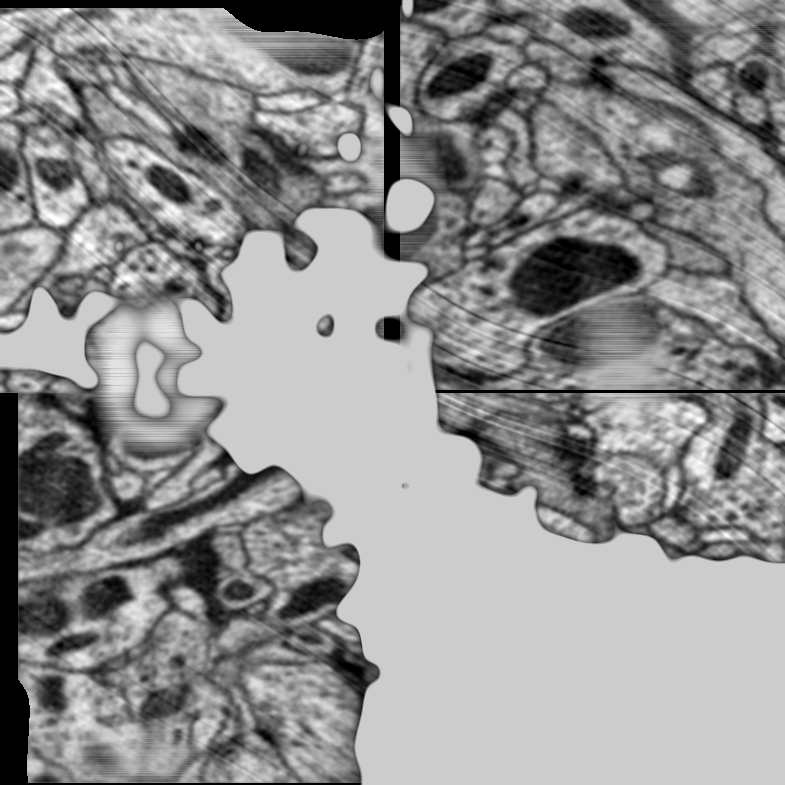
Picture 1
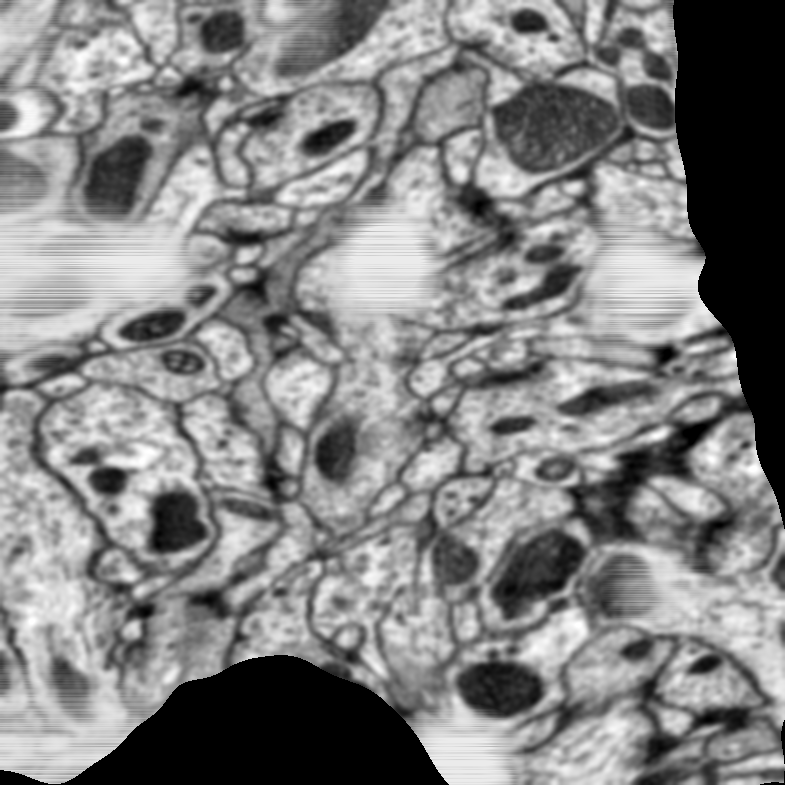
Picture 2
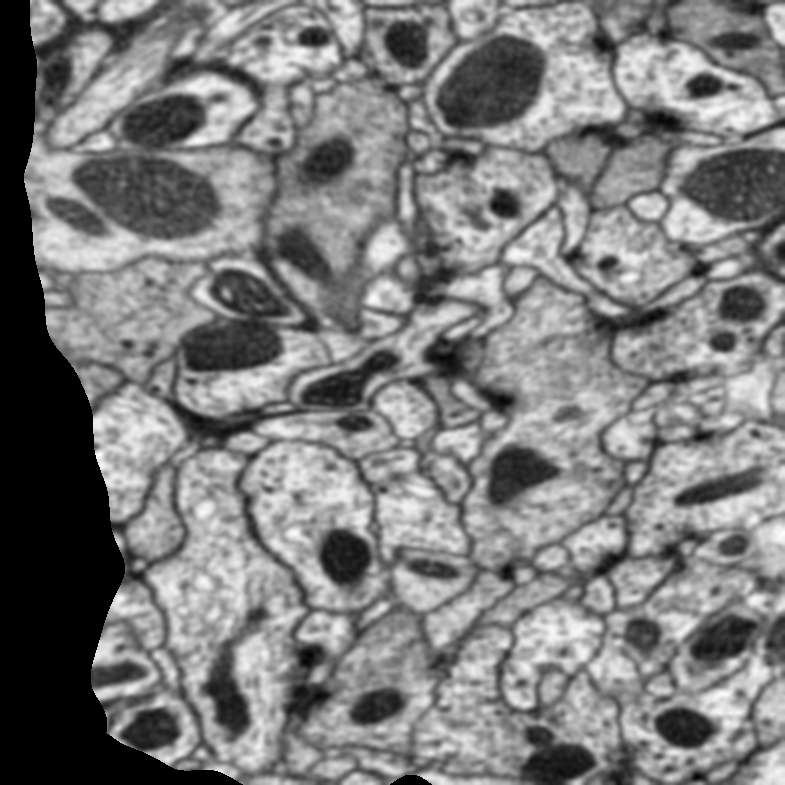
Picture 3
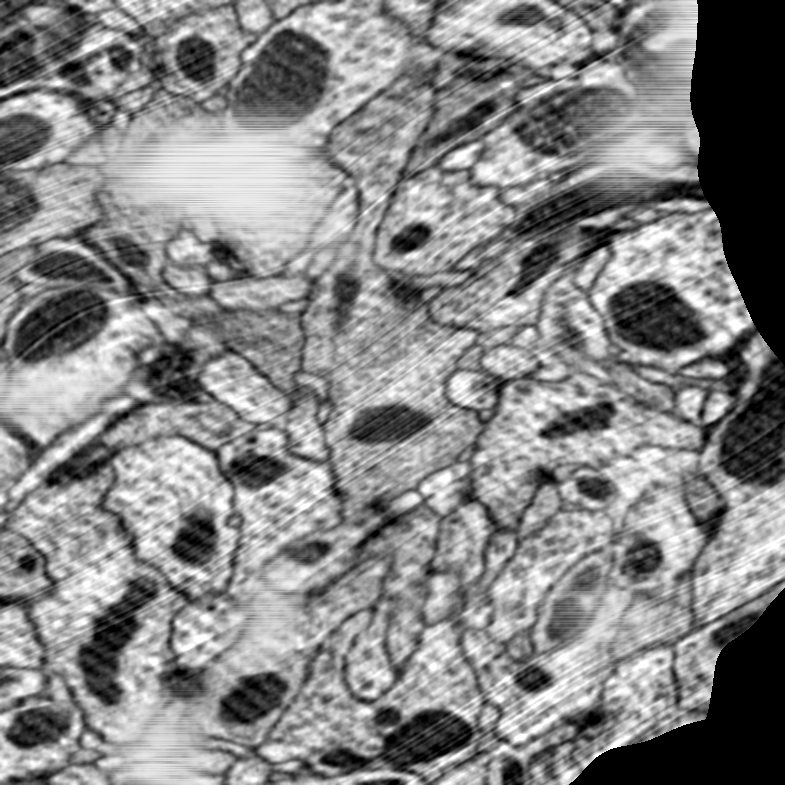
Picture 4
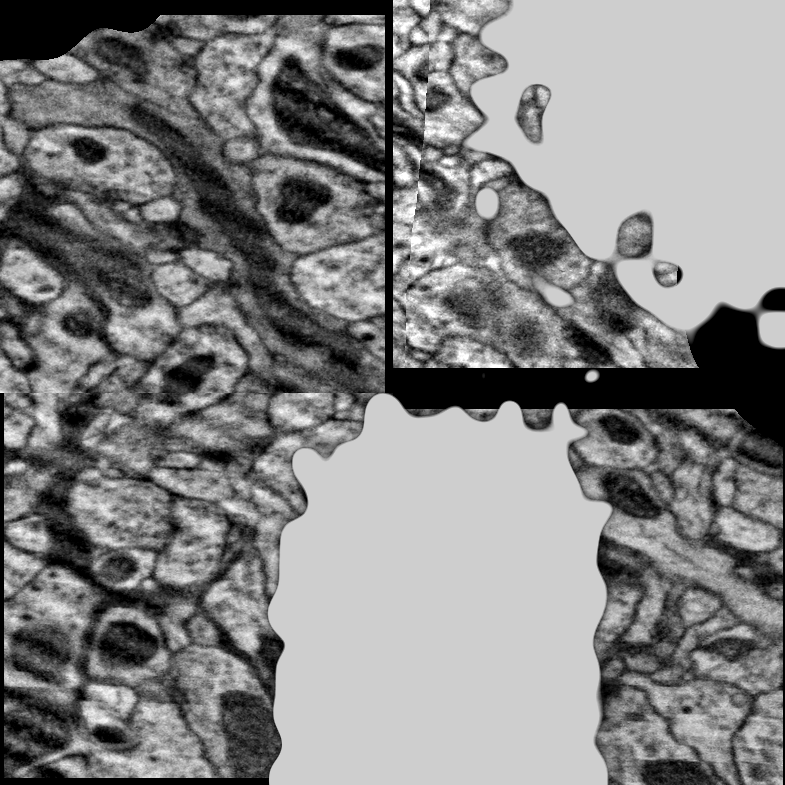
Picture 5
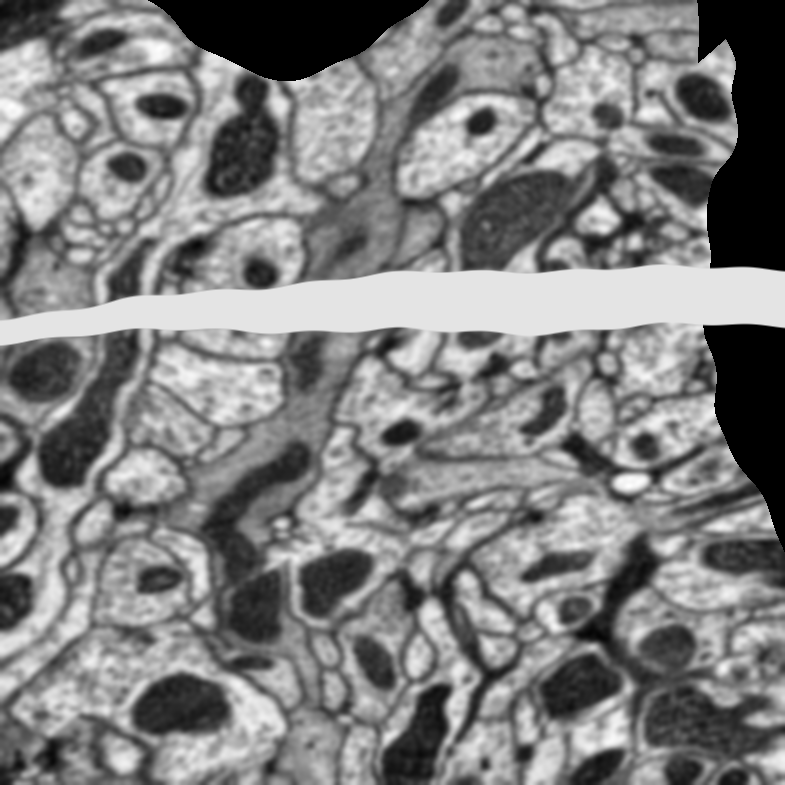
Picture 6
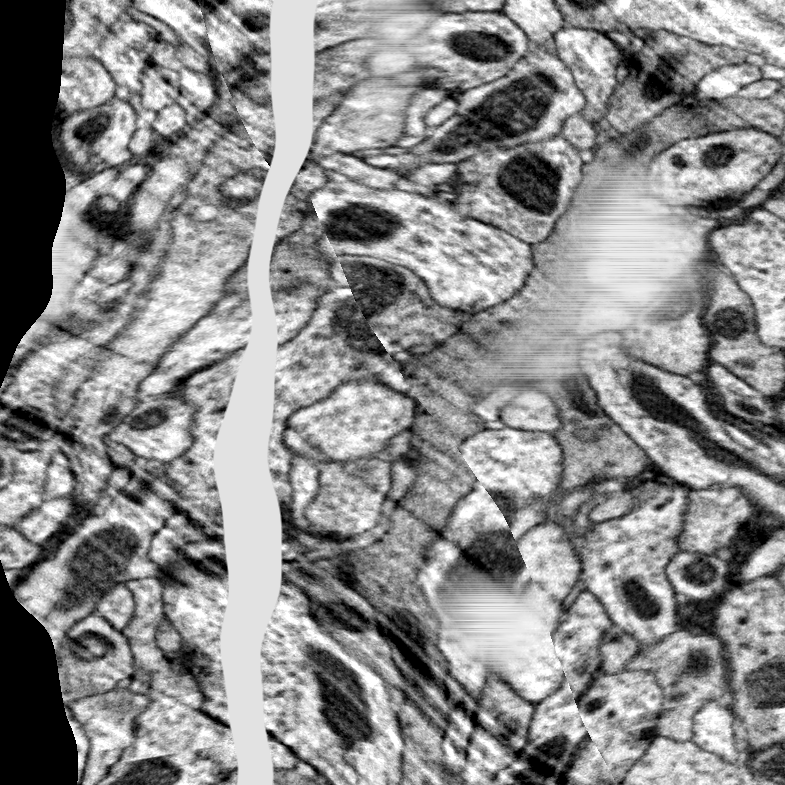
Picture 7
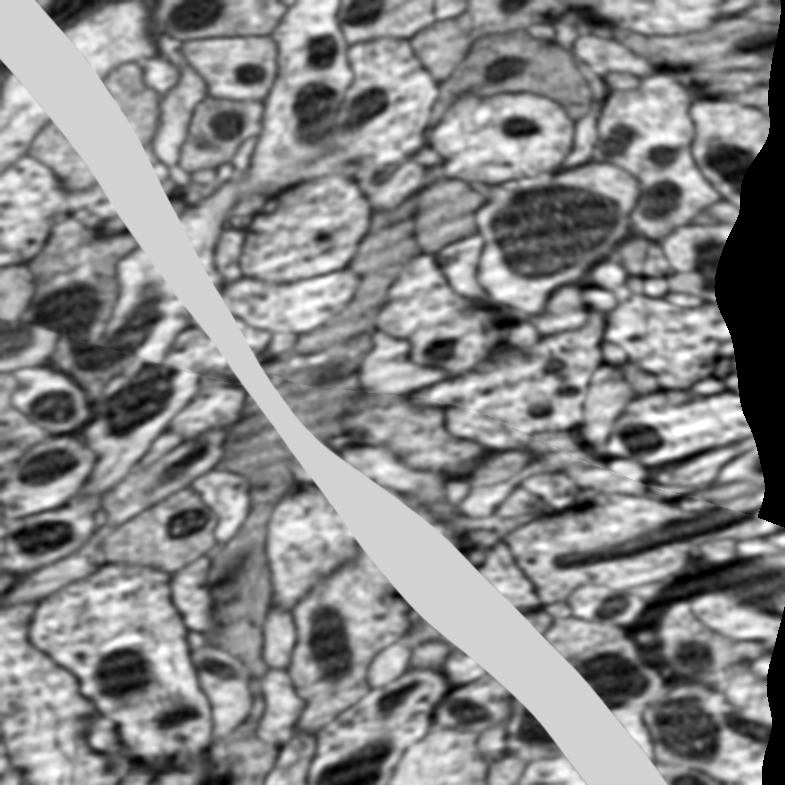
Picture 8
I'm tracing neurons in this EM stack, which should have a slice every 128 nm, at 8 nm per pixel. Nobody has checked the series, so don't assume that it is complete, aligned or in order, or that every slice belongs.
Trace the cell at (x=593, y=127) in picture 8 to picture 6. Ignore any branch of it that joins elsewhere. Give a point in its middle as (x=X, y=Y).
(x=532, y=140)

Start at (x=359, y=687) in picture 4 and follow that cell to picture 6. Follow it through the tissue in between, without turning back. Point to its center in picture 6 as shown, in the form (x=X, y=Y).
(x=410, y=752)

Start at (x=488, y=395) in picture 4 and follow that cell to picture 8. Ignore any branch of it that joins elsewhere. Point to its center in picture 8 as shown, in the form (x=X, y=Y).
(x=481, y=504)

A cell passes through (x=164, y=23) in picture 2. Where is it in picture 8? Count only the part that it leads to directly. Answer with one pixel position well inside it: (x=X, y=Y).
(x=178, y=107)

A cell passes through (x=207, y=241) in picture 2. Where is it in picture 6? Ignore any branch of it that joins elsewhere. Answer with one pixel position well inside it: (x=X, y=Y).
(x=155, y=475)

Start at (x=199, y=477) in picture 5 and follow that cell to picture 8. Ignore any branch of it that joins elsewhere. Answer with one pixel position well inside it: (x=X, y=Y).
(x=522, y=502)

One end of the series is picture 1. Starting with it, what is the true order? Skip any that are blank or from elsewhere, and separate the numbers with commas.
1, 7, 5, 6, 8, 2, 3, 4

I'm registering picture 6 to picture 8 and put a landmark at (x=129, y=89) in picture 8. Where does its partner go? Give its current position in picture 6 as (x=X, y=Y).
(x=29, y=143)

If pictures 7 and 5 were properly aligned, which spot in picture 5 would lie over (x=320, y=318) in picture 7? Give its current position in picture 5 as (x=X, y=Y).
(x=526, y=299)

